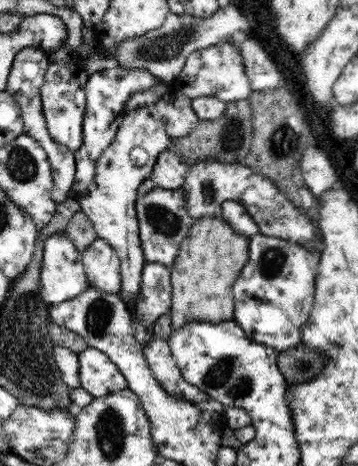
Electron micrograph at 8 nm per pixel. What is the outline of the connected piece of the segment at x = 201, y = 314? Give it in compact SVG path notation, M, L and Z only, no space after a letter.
M219 215L195 219L171 267L173 299L169 316L173 331L192 321L220 323L233 318L233 285L248 263L249 250L250 239L245 235L238 235L228 225L228 221Z

